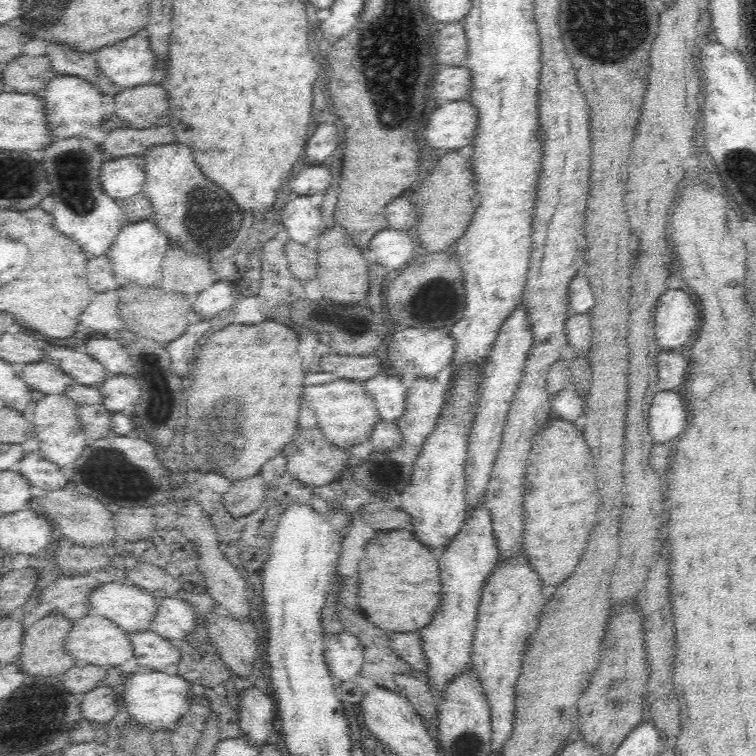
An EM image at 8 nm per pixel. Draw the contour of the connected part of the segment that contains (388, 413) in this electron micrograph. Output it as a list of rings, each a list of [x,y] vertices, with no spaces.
[[[380,372],[364,382],[366,395],[372,397],[382,421],[395,422],[404,410],[407,386],[400,380],[398,375]]]

